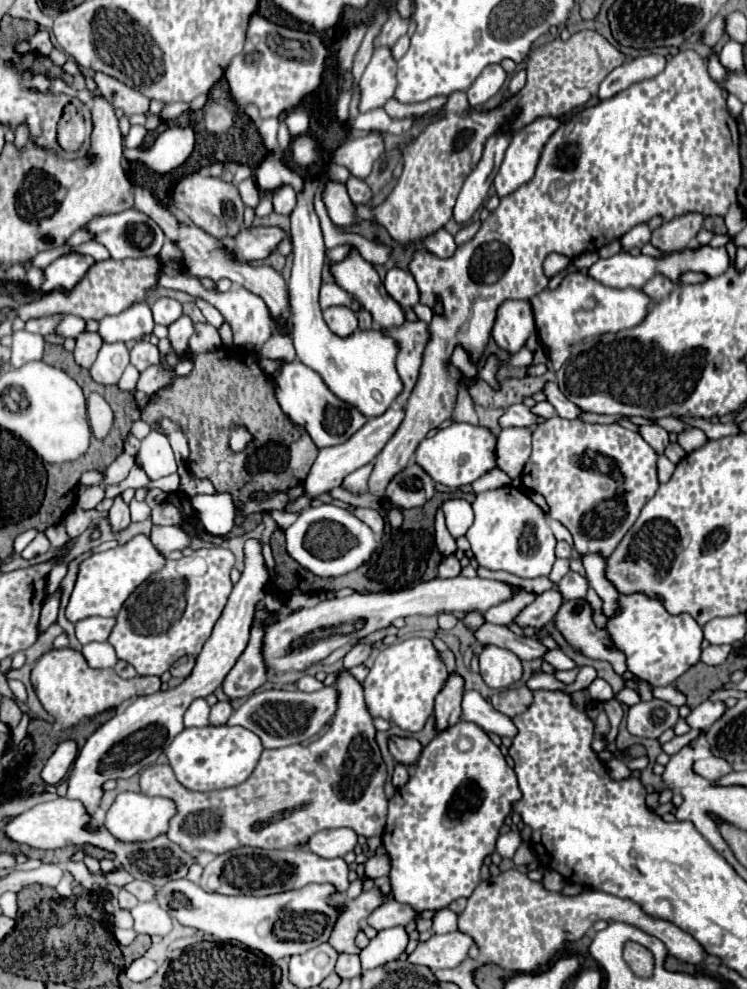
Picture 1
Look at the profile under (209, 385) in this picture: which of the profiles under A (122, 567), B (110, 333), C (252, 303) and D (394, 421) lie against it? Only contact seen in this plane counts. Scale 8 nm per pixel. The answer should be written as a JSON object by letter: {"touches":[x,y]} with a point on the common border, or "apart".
{"A":"apart","B":"apart","C":{"touches":[245,348]},"D":{"touches":[311,466]}}

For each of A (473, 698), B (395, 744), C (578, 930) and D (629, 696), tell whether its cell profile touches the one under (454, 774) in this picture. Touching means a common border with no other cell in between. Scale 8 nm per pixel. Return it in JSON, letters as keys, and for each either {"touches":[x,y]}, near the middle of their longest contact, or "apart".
{"A":{"touches":[475,724]},"B":{"touches":[418,758]},"C":{"touches":[473,890]},"D":"apart"}

